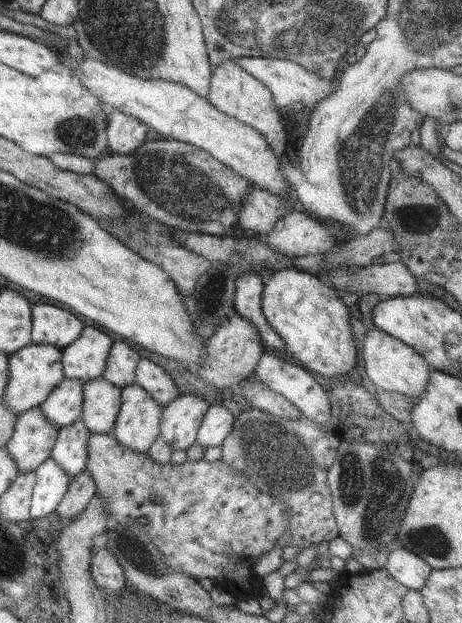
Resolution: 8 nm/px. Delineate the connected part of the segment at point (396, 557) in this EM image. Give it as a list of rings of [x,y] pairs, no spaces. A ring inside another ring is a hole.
[[[394,546],[384,567],[399,583],[407,589],[421,591],[431,575],[432,569],[419,556],[400,546]]]

